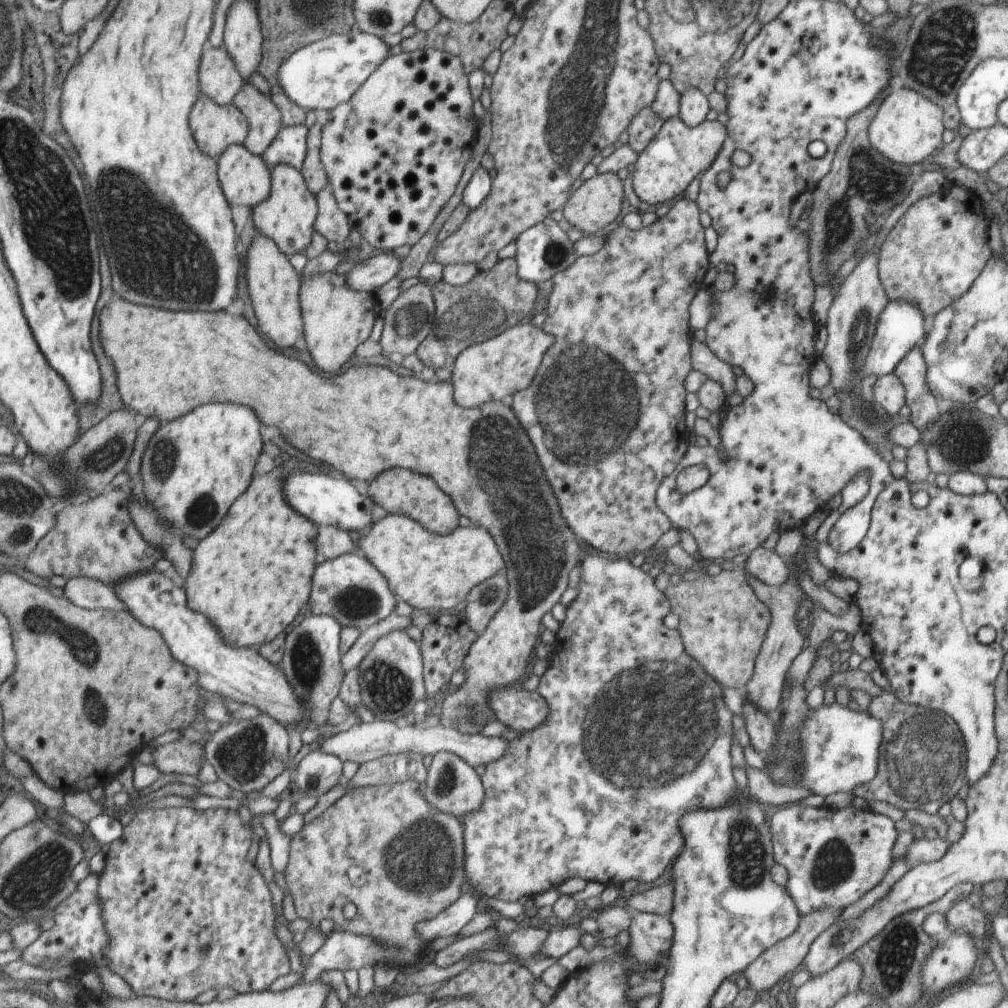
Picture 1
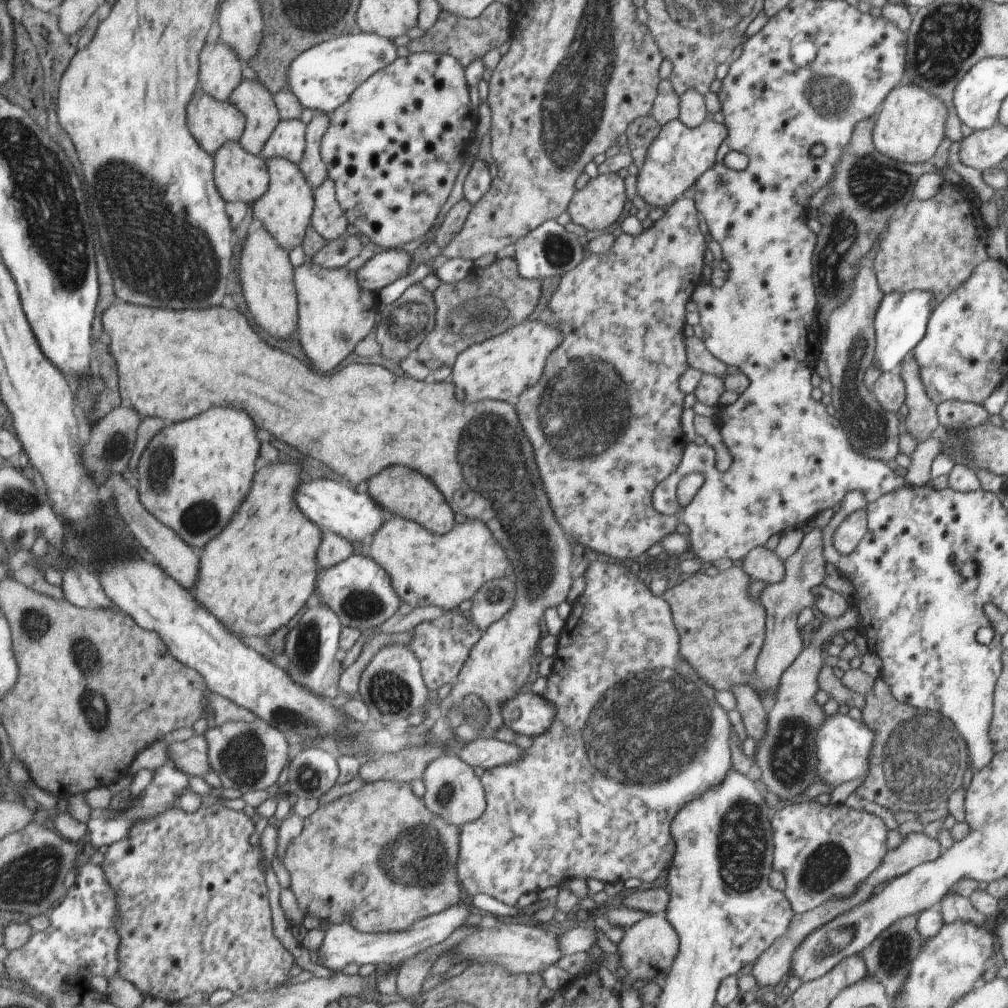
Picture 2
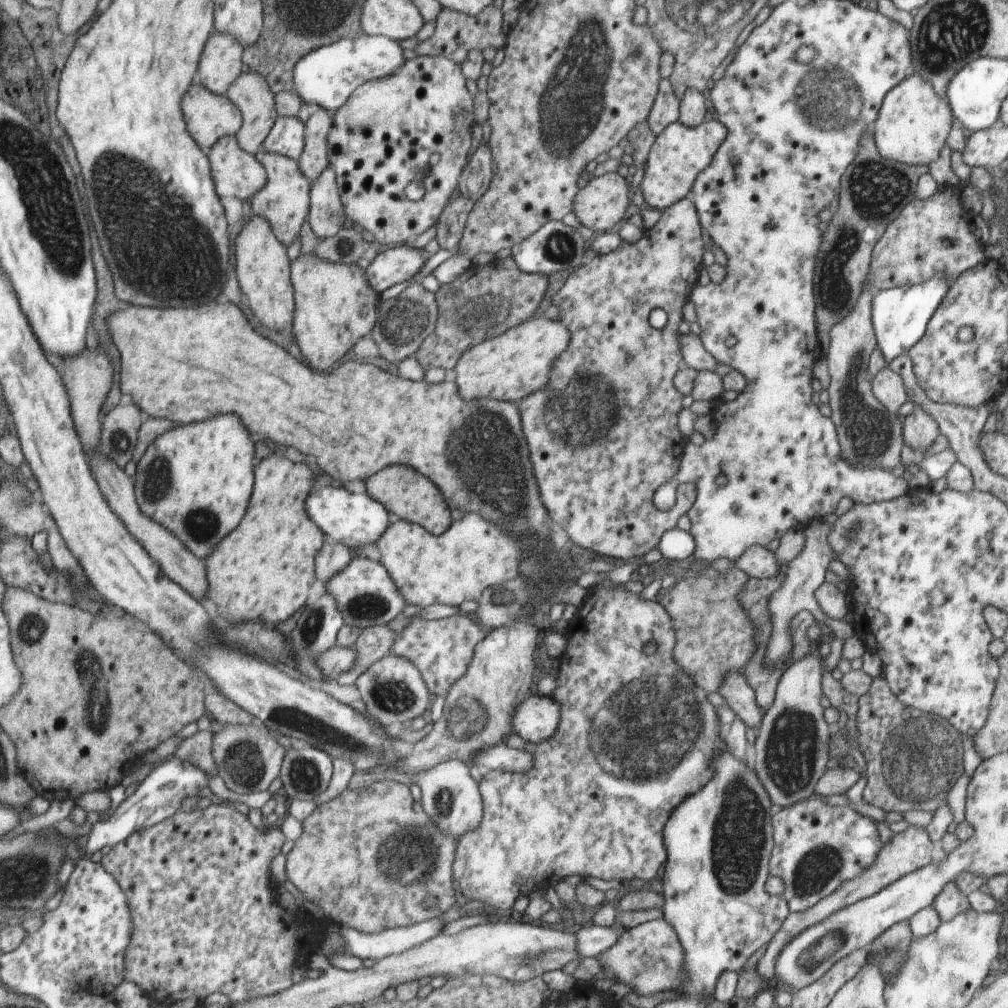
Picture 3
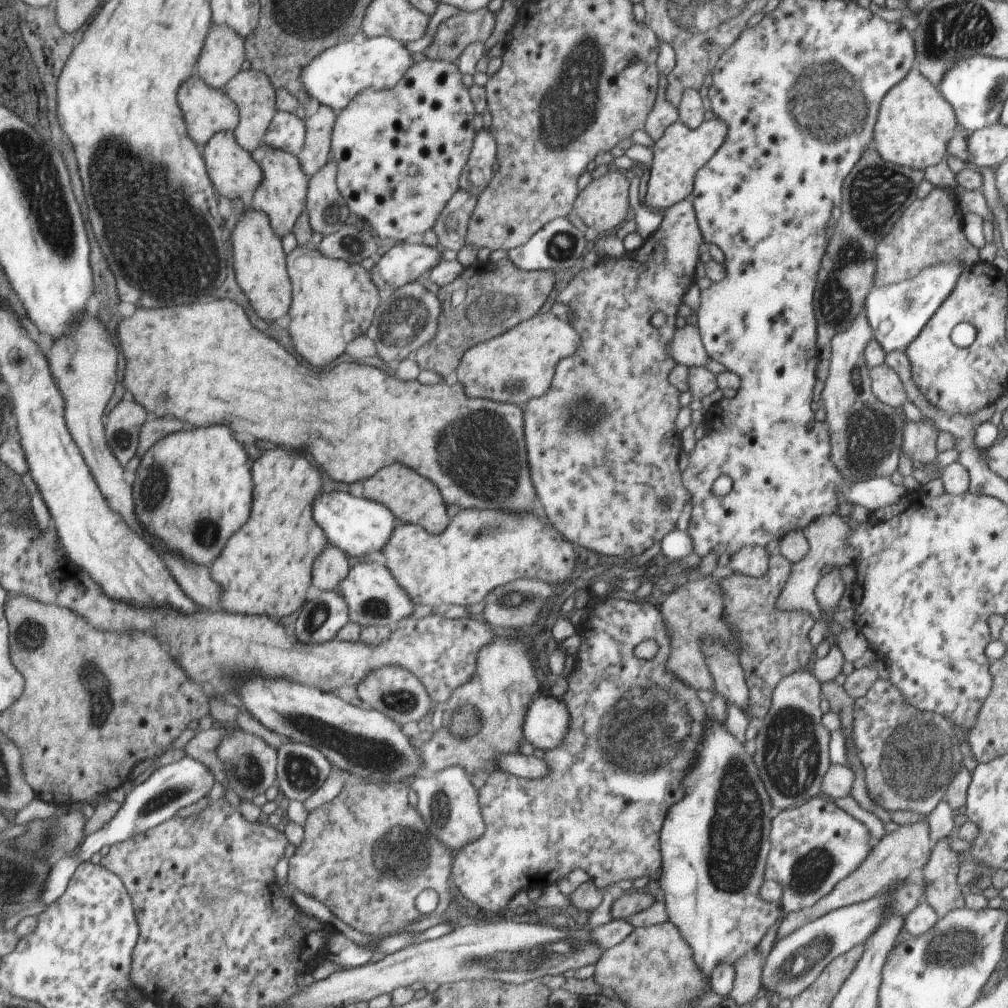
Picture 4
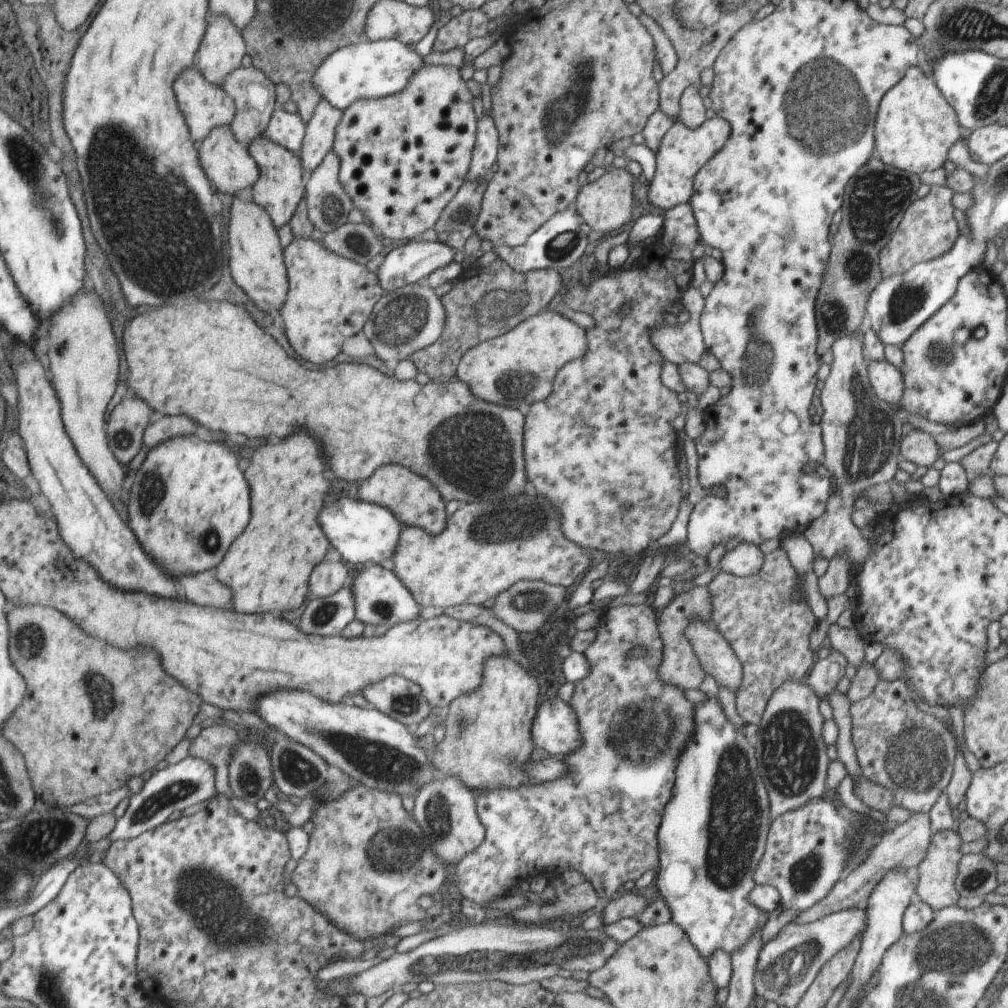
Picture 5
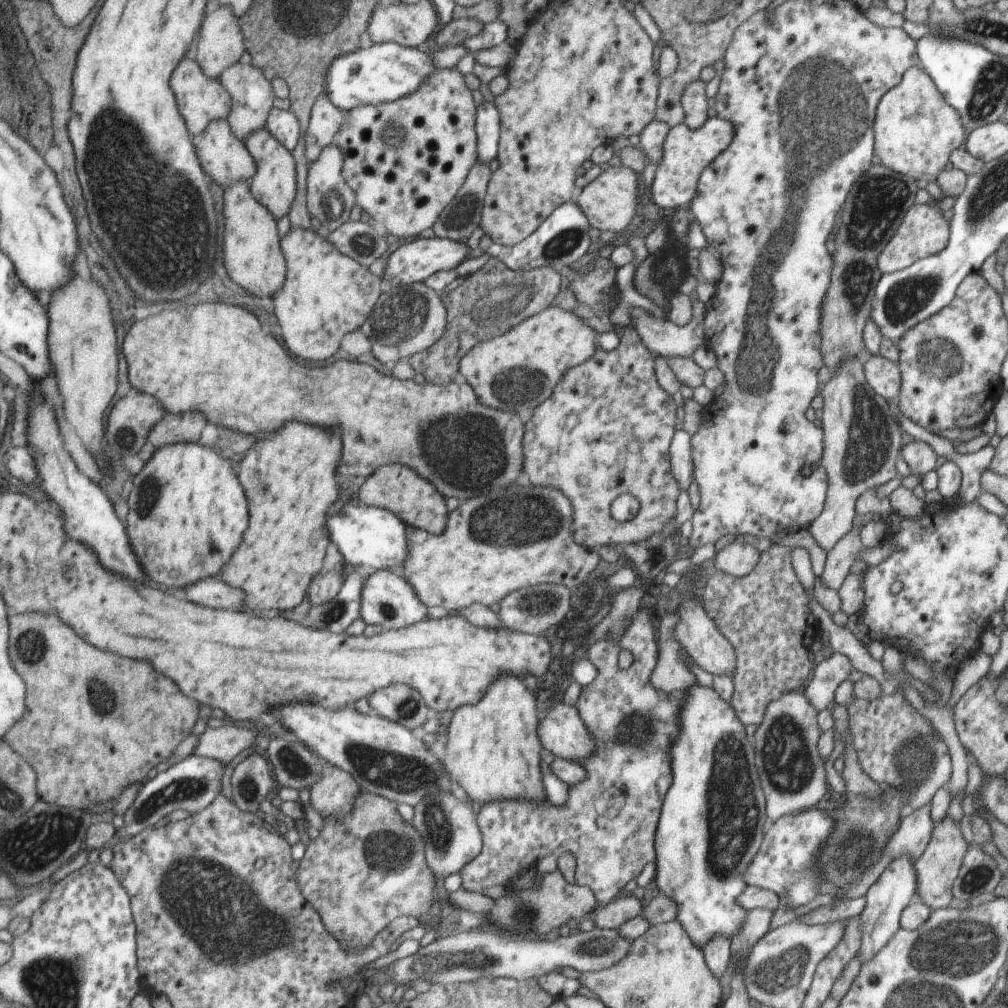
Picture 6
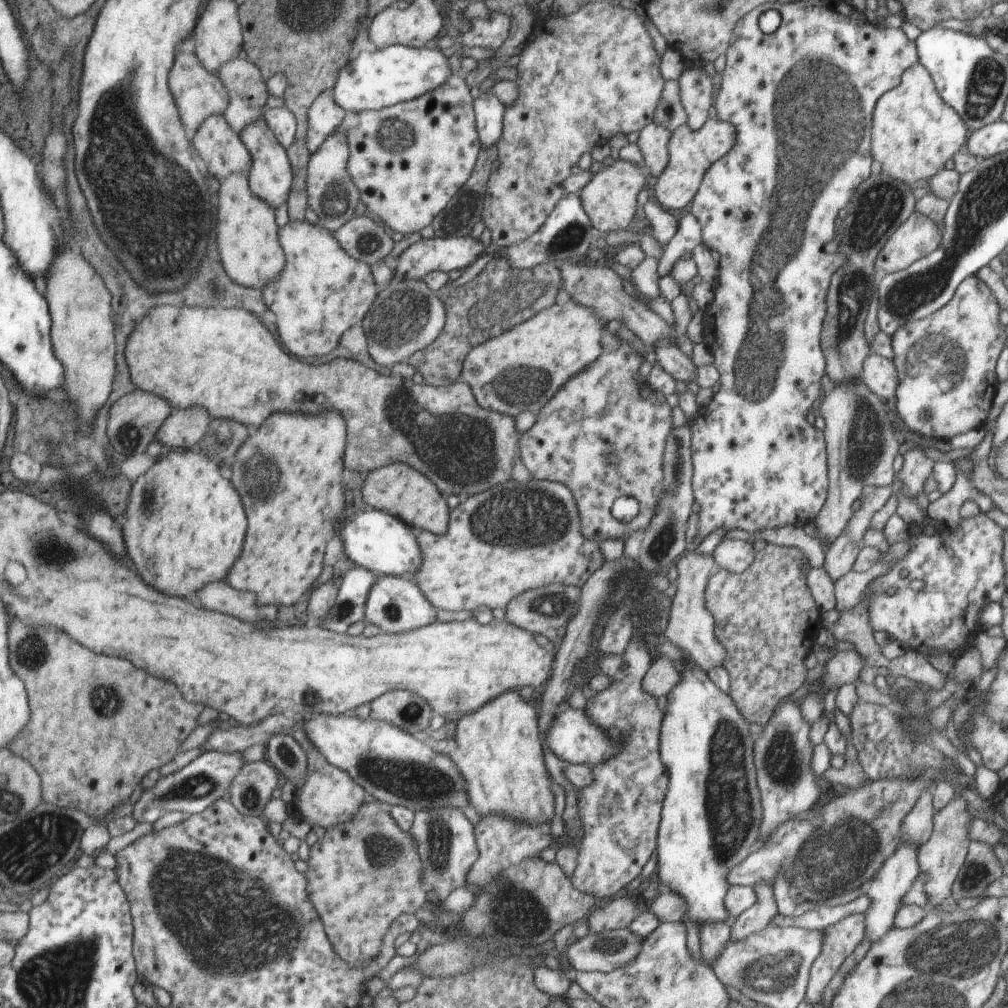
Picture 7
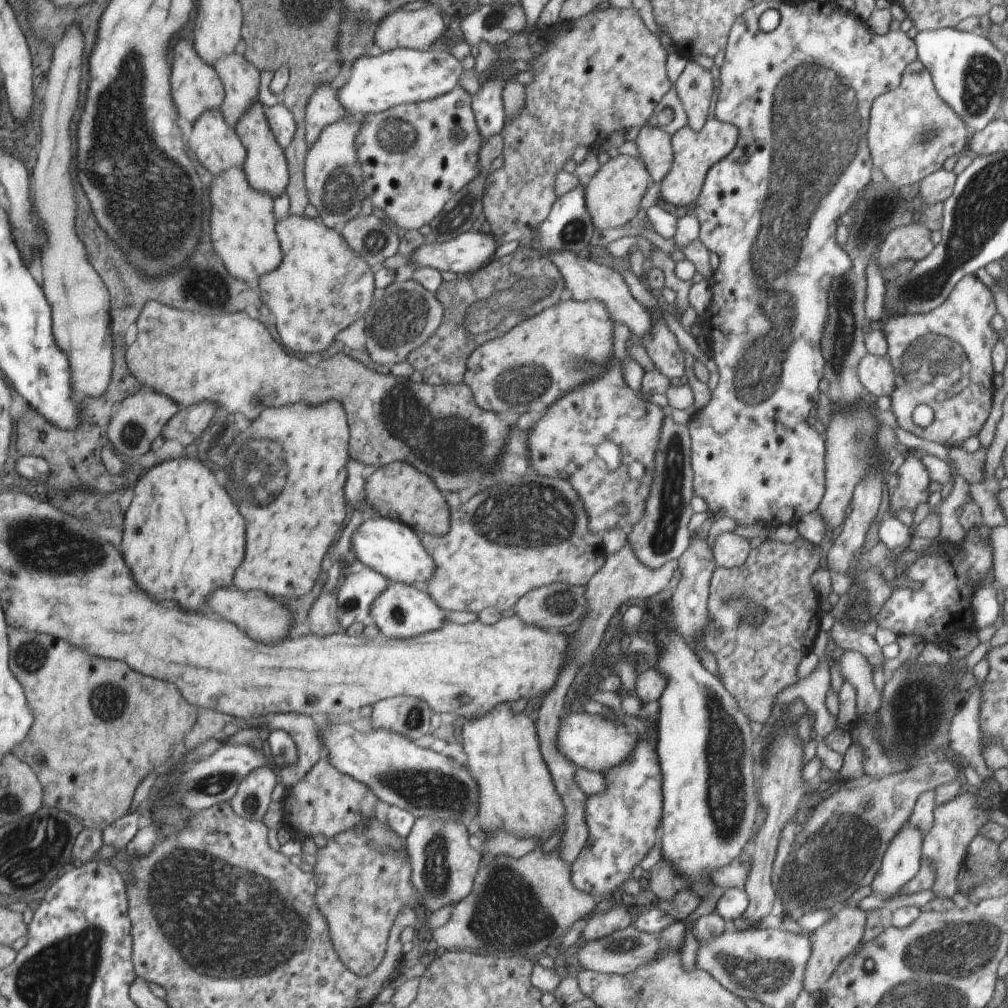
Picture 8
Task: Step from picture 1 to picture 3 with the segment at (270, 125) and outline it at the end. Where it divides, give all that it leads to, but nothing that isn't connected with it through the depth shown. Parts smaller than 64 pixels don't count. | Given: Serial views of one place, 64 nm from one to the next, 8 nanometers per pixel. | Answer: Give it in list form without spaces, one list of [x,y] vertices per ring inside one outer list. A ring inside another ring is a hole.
[[[254,71],[243,73],[241,78],[234,82],[234,86],[228,90],[228,96],[241,107],[245,114],[245,125],[238,132],[237,137],[241,145],[252,154],[258,155],[265,148],[274,126],[277,125],[278,118],[281,117],[277,105],[277,95],[272,92],[268,80],[262,74]]]

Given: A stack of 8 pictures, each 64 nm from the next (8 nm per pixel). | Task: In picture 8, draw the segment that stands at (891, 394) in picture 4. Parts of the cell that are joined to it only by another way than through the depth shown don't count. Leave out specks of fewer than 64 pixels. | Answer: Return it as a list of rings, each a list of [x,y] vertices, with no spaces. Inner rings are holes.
[[[867,353],[858,366],[858,378],[867,395],[873,399],[890,396],[896,388],[898,374],[887,357]]]

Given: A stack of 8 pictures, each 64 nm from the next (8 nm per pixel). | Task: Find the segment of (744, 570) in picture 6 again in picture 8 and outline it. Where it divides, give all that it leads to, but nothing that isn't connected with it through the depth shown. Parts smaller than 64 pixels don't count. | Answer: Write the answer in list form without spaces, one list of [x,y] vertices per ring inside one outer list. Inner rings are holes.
[[[732,531],[716,536],[712,554],[718,567],[744,568],[750,554],[750,542],[745,537]]]

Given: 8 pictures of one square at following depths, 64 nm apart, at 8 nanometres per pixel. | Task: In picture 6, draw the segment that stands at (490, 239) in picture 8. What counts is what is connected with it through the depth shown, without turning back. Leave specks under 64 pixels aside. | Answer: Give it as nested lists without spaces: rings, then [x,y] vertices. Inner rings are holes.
[[[418,237],[414,242],[404,244],[396,250],[387,261],[383,278],[386,278],[392,287],[412,284],[412,282],[424,282],[431,274],[438,271],[454,270],[469,256],[475,255],[478,250],[471,249],[464,242],[456,240]]]

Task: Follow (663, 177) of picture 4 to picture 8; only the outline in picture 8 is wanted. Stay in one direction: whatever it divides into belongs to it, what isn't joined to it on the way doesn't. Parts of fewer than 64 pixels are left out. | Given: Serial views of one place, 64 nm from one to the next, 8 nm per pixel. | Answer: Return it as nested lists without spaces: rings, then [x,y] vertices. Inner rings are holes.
[[[708,117],[702,130],[695,131],[687,124],[671,135],[674,158],[670,172],[664,176],[661,182],[660,192],[662,194],[660,196],[664,203],[688,207],[690,202],[694,202],[700,194],[702,183],[710,168],[719,160],[728,157],[730,152],[736,148],[738,133],[738,129],[733,124]]]

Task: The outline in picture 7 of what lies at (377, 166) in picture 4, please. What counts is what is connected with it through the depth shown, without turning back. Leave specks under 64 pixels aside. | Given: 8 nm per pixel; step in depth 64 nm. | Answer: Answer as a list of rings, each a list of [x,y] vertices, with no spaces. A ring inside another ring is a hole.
[[[458,72],[450,78],[449,84],[434,90],[425,97],[386,107],[382,110],[363,110],[358,113],[358,124],[350,129],[350,146],[353,160],[350,172],[362,192],[362,202],[372,216],[385,224],[393,234],[419,233],[450,202],[450,198],[470,180],[476,158],[481,150],[481,138],[474,126],[472,94]]]

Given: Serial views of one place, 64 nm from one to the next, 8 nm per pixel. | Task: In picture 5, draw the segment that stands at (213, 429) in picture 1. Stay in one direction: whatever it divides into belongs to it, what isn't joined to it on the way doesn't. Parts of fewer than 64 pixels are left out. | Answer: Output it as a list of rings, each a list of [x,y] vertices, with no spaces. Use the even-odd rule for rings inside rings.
[[[194,436],[174,438],[153,448],[144,464],[133,477],[129,518],[132,526],[146,546],[146,550],[160,560],[160,566],[168,570],[172,578],[186,578],[194,574],[210,572],[226,558],[234,540],[248,528],[252,520],[252,486],[240,464],[242,456],[237,448],[224,440],[208,442]]]

